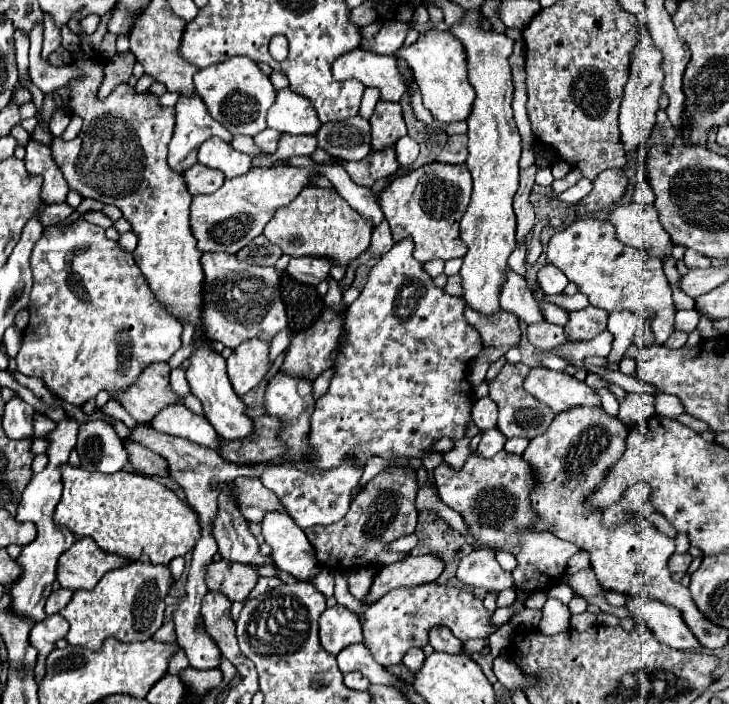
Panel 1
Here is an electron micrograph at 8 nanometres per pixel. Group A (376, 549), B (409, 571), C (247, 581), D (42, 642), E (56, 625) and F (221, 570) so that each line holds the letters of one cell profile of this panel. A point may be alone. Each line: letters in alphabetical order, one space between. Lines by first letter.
A
B
C F
D E

